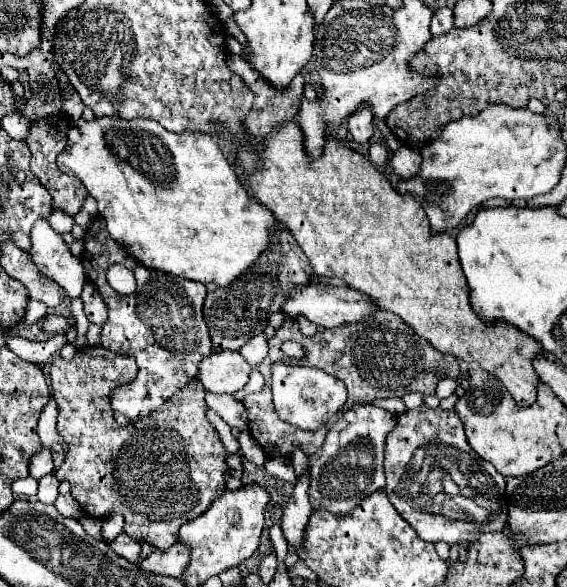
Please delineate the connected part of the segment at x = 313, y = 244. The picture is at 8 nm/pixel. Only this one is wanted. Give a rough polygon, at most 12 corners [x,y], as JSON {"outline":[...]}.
{"outline":[[298,124],[250,190],[312,272],[536,400],[538,340],[472,310],[456,240]]}

